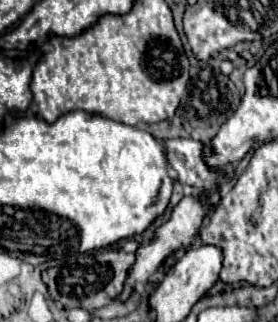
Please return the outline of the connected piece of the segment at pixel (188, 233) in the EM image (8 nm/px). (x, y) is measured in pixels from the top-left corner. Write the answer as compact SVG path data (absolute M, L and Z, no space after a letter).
M184 197L172 211L172 217L168 223L164 223L158 231L156 231L156 239L152 243L142 243L138 253L136 253L136 263L132 265L130 273L128 273L128 279L124 283L124 291L120 295L120 299L126 299L130 293L132 293L132 287L136 281L148 281L158 269L160 265L164 263L166 257L174 255L178 249L190 245L196 237L198 237L198 229L202 227L202 221L204 217L208 215L208 209L204 205L204 199L202 197Z

